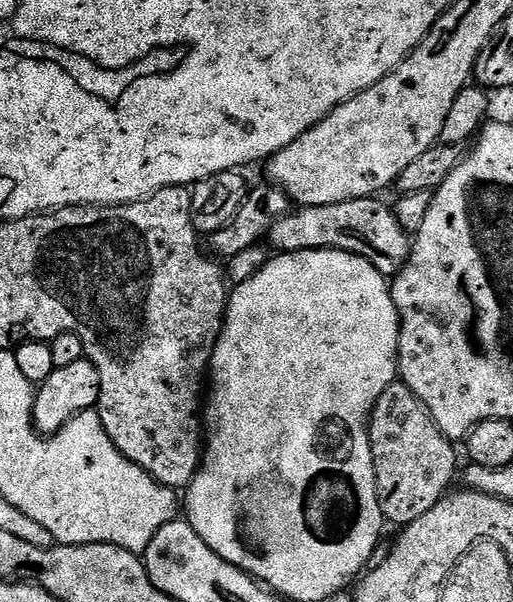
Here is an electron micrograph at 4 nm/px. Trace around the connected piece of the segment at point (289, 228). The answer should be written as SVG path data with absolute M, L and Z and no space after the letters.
M366 196L360 200L350 200L340 204L330 204L329 206L303 206L299 212L288 211L278 217L269 233L270 247L276 253L300 252L301 250L321 250L322 248L336 248L349 254L357 254L365 258L382 276L394 278L399 271L407 265L407 260L411 257L412 237L406 232L401 224L397 222L394 211L382 204L382 199Z

